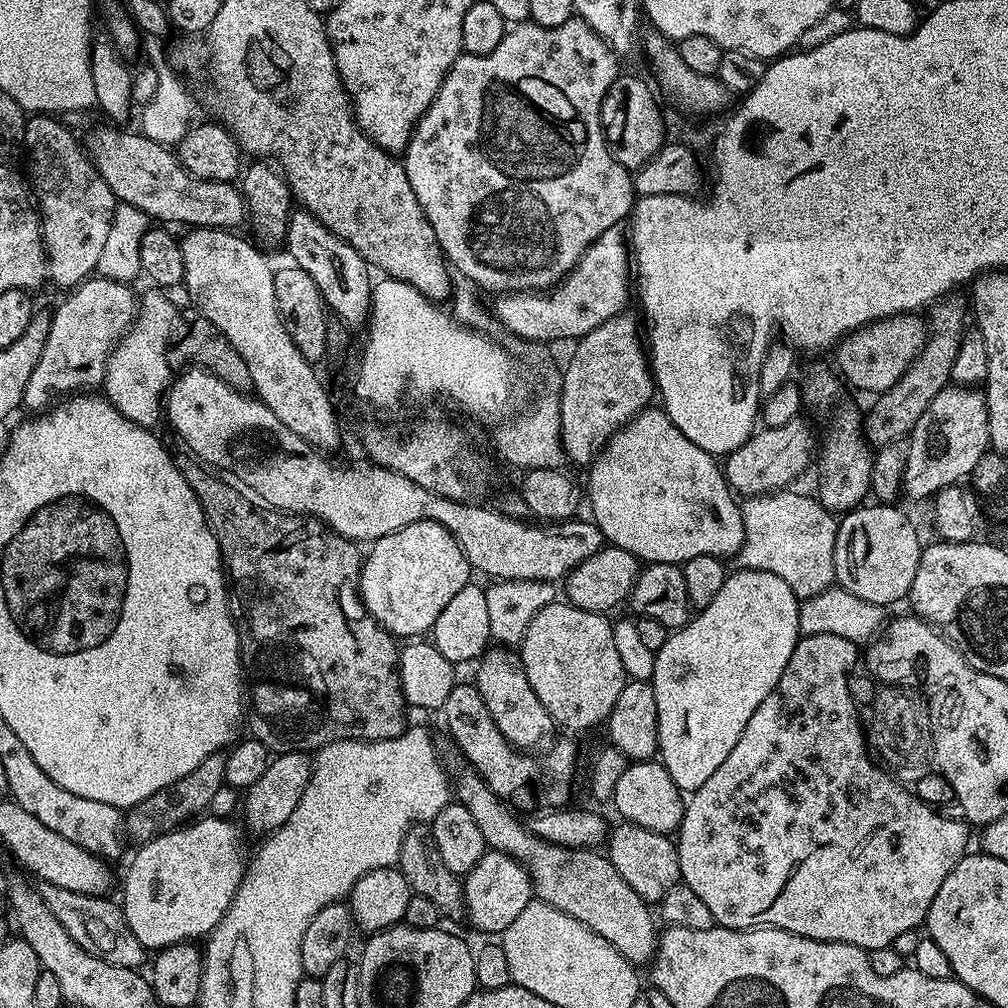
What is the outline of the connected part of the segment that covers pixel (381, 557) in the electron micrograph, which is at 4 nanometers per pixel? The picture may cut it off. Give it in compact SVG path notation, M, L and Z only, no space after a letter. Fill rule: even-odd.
M416 522L394 534L386 534L369 548L372 549L363 557L360 570L360 598L364 602L364 611L393 637L423 637L433 628L435 619L446 608L450 598L470 583L470 565L466 554L462 554L462 546L458 546L450 530L446 530L446 526L438 526L438 522Z

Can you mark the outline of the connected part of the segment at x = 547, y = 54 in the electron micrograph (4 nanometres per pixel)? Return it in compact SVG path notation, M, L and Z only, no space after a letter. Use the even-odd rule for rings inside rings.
M571 18L553 28L533 22L513 23L494 50L480 55L461 54L453 62L438 94L430 102L423 118L416 123L402 156L406 178L410 178L410 186L414 189L426 218L430 226L434 226L434 234L449 265L459 275L471 280L477 289L489 288L492 294L547 290L568 275L586 249L596 241L598 234L629 219L634 207L633 173L622 167L610 154L608 143L604 140L604 128L600 125L602 98L606 98L606 90L610 90L618 75L616 59L618 56L612 45L579 18Z

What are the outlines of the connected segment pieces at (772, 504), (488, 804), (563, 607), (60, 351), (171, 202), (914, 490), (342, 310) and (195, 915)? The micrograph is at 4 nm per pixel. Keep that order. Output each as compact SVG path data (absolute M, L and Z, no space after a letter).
M781 489L764 496L754 496L743 501L740 513L744 527L744 541L734 560L740 568L762 570L764 573L777 574L792 590L797 599L805 600L822 593L835 581L836 563L833 560L834 546L837 540L839 523L837 517L825 510L816 499L806 494L792 492L796 490Z
M464 766L454 776L454 796L459 804L470 810L470 818L478 822L485 845L493 852L504 852L523 864L528 877L532 879L535 899L544 900L550 906L578 918L590 930L602 934L618 954L622 954L634 966L647 965L656 955L658 927L652 921L649 905L630 885L622 879L622 874L614 870L607 855L587 848L563 848L543 840L514 816L513 809L490 790L478 773Z
M554 602L534 614L518 645L518 655L530 686L534 686L534 694L538 694L538 702L546 706L559 727L603 725L614 710L626 677L614 646L612 625L607 615L587 612L567 602Z
M89 278L65 295L68 297L61 302L60 309L51 313L52 325L42 358L38 358L38 366L34 366L30 382L26 382L23 407L32 411L29 413L36 414L47 409L57 398L88 394L103 385L112 349L137 319L138 296L130 289L122 281Z
M108 127L112 128L96 128L89 134L86 151L95 160L97 170L106 178L106 186L110 186L117 201L136 206L153 221L168 226L188 224L184 226L236 230L244 219L249 219L248 202L235 183L191 176L171 147L152 141L136 130L119 132L116 129L119 127Z
M949 386L934 394L934 402L926 406L906 443L908 457L902 489L905 497L927 501L944 488L971 477L990 448L985 393L972 386Z
M303 210L293 211L289 215L288 229L282 244L283 247L288 247L288 256L292 259L289 261L295 267L306 270L306 274L310 274L310 278L314 278L314 286L318 286L331 315L335 319L337 316L340 319L337 321L342 322L343 327L349 330L363 329L367 325L372 311L374 280L368 277L370 266L364 261L362 254L358 254L358 250L354 250L354 246L350 246L342 238L338 238L338 234L334 234L329 228L322 226L322 222L318 222L318 218L314 218L314 214Z
M208 814L135 849L124 876L122 907L134 938L145 950L199 941L222 922L246 873L245 833L232 822Z

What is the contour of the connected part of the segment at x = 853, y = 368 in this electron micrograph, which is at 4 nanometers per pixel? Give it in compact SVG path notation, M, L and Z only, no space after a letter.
M904 312L901 316L876 320L873 324L863 324L856 331L849 332L835 345L837 364L835 367L845 381L848 379L854 387L861 388L864 392L872 392L871 394L888 392L890 386L894 386L894 382L902 378L910 362L914 362L927 336L925 317L914 312Z

